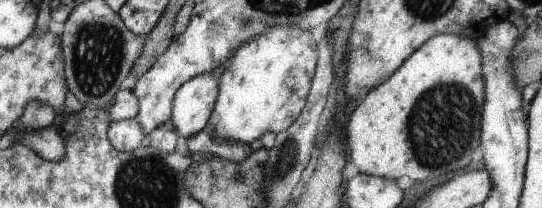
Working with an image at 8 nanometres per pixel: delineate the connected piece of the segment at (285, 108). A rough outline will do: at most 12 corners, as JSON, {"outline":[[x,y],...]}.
{"outline":[[269,28],[219,71],[206,128],[246,144],[308,103],[312,33]]}

